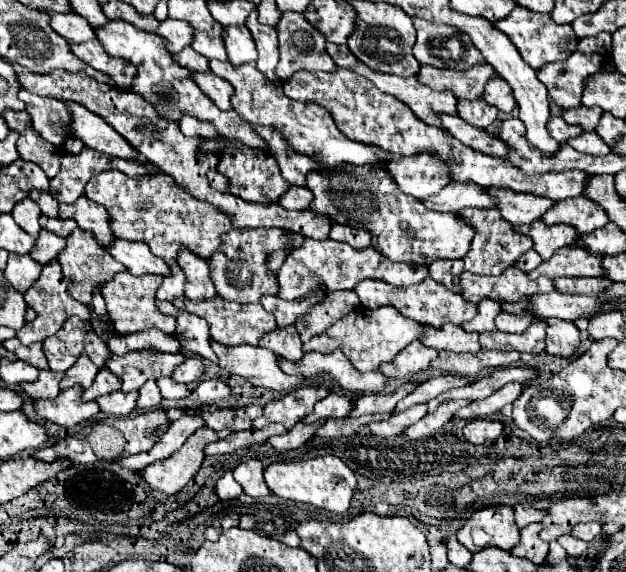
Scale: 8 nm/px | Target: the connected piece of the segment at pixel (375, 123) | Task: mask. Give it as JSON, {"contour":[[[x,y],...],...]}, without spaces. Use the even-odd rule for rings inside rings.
{"contour":[[[337,69],[335,73],[309,73],[309,71],[297,71],[285,85],[283,91],[289,99],[295,101],[317,101],[323,105],[337,129],[351,141],[359,143],[371,143],[379,149],[391,151],[395,155],[417,155],[417,153],[437,153],[439,159],[443,159],[451,169],[453,181],[473,181],[481,187],[509,187],[513,191],[533,191],[535,195],[545,195],[553,201],[561,201],[567,197],[579,197],[587,191],[589,181],[593,175],[585,171],[549,171],[543,175],[523,175],[519,167],[513,163],[489,157],[479,151],[473,151],[459,143],[457,139],[443,135],[439,127],[431,127],[417,119],[405,103],[401,103],[397,97],[389,93],[381,93],[369,79],[363,75],[357,75],[349,69]]]}

